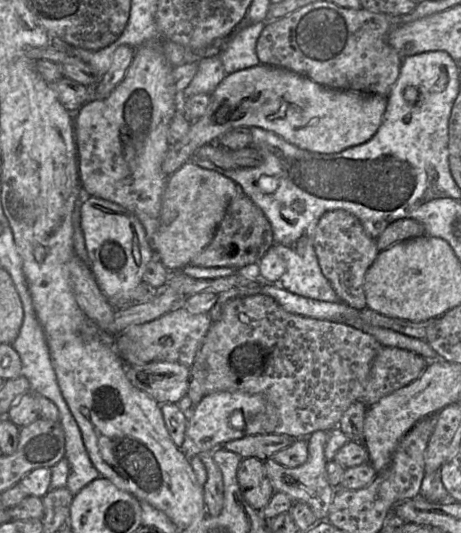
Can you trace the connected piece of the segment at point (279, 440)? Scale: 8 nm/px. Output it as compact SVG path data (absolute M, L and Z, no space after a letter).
M255 434L229 441L222 448L239 454L243 459L255 457L266 461L298 439L288 434Z

